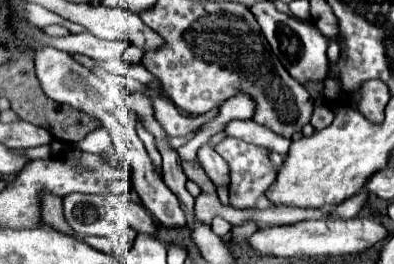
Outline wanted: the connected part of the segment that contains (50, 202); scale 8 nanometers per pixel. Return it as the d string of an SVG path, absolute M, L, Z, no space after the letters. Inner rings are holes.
M43 195L43 223L49 225L51 229L65 233L65 235L75 235L69 223L65 221L63 215L63 201L53 197L53 195Z

